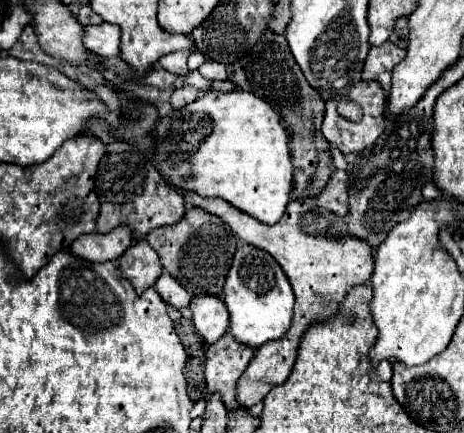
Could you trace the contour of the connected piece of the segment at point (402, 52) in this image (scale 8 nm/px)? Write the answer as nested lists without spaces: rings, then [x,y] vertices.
[[[390,41],[382,43],[380,47],[370,47],[370,53],[368,53],[368,57],[364,61],[364,69],[362,69],[362,79],[364,81],[378,81],[384,89],[384,95],[388,97],[392,69],[404,57],[406,57],[406,49],[400,49]]]

